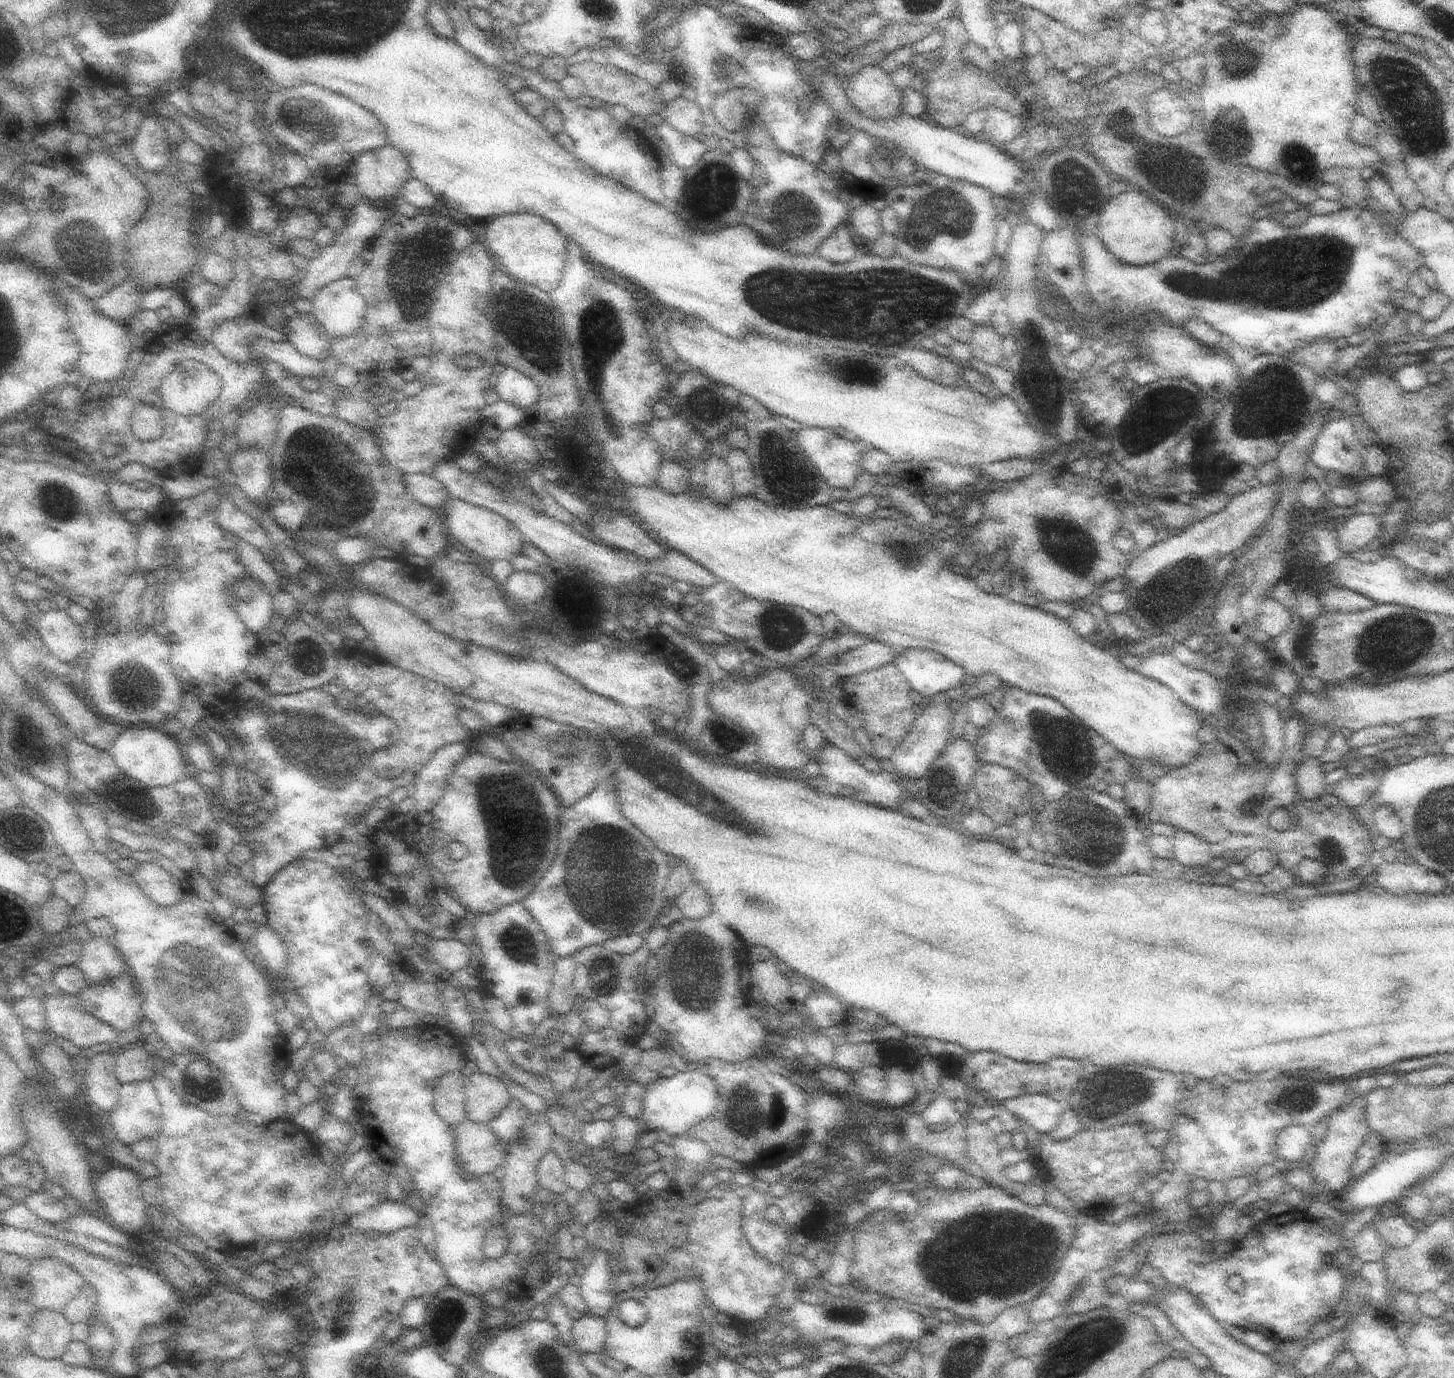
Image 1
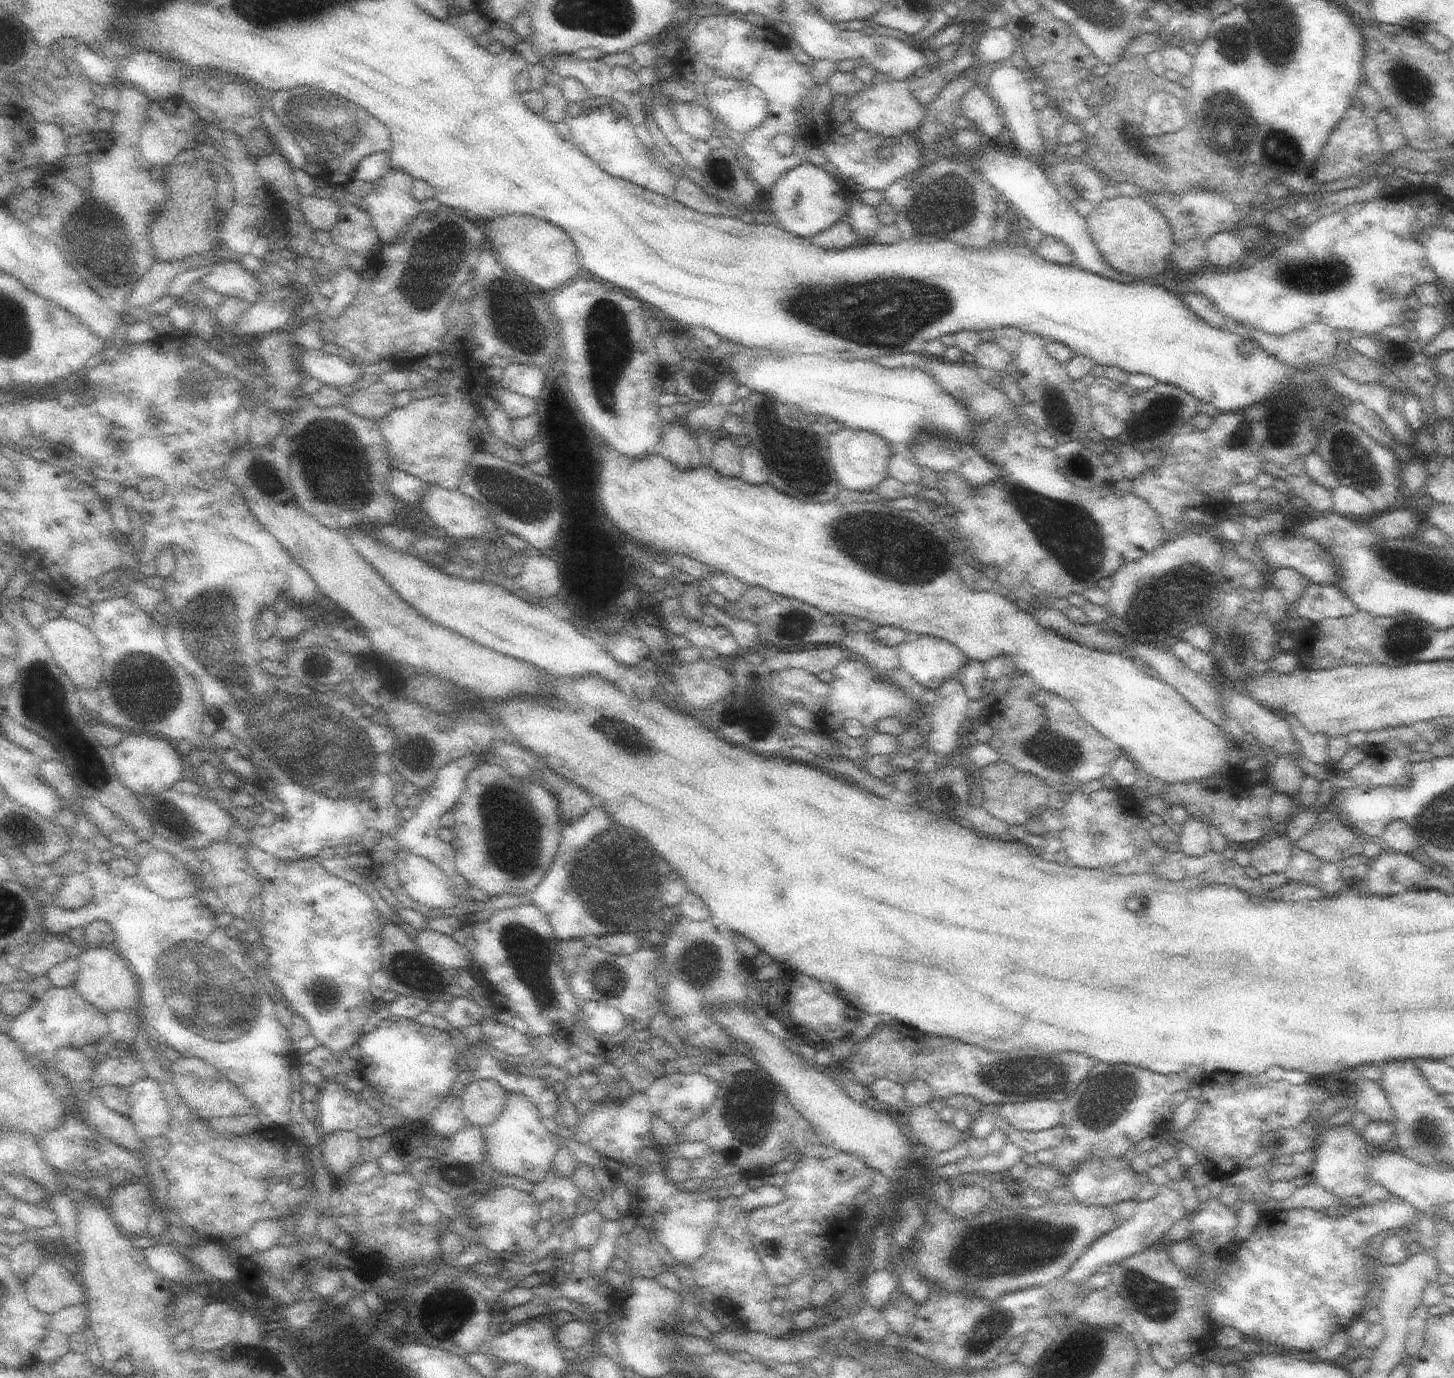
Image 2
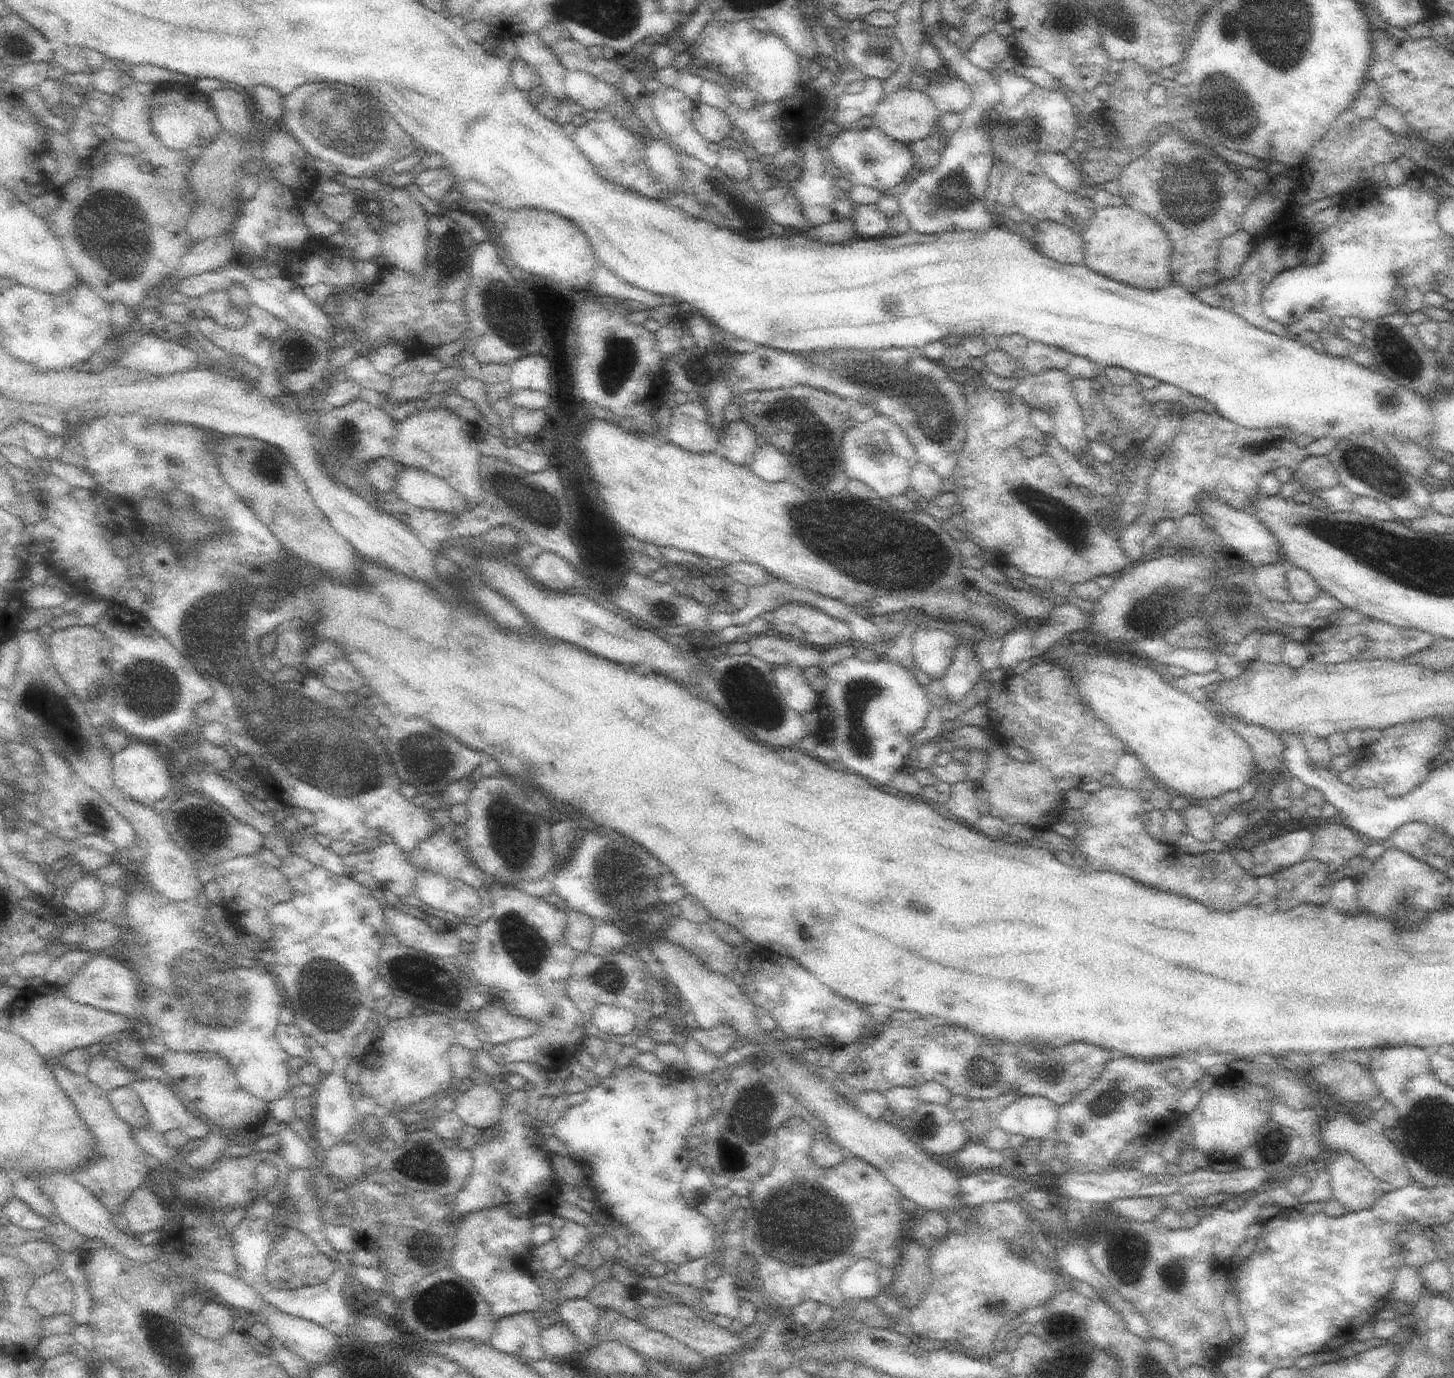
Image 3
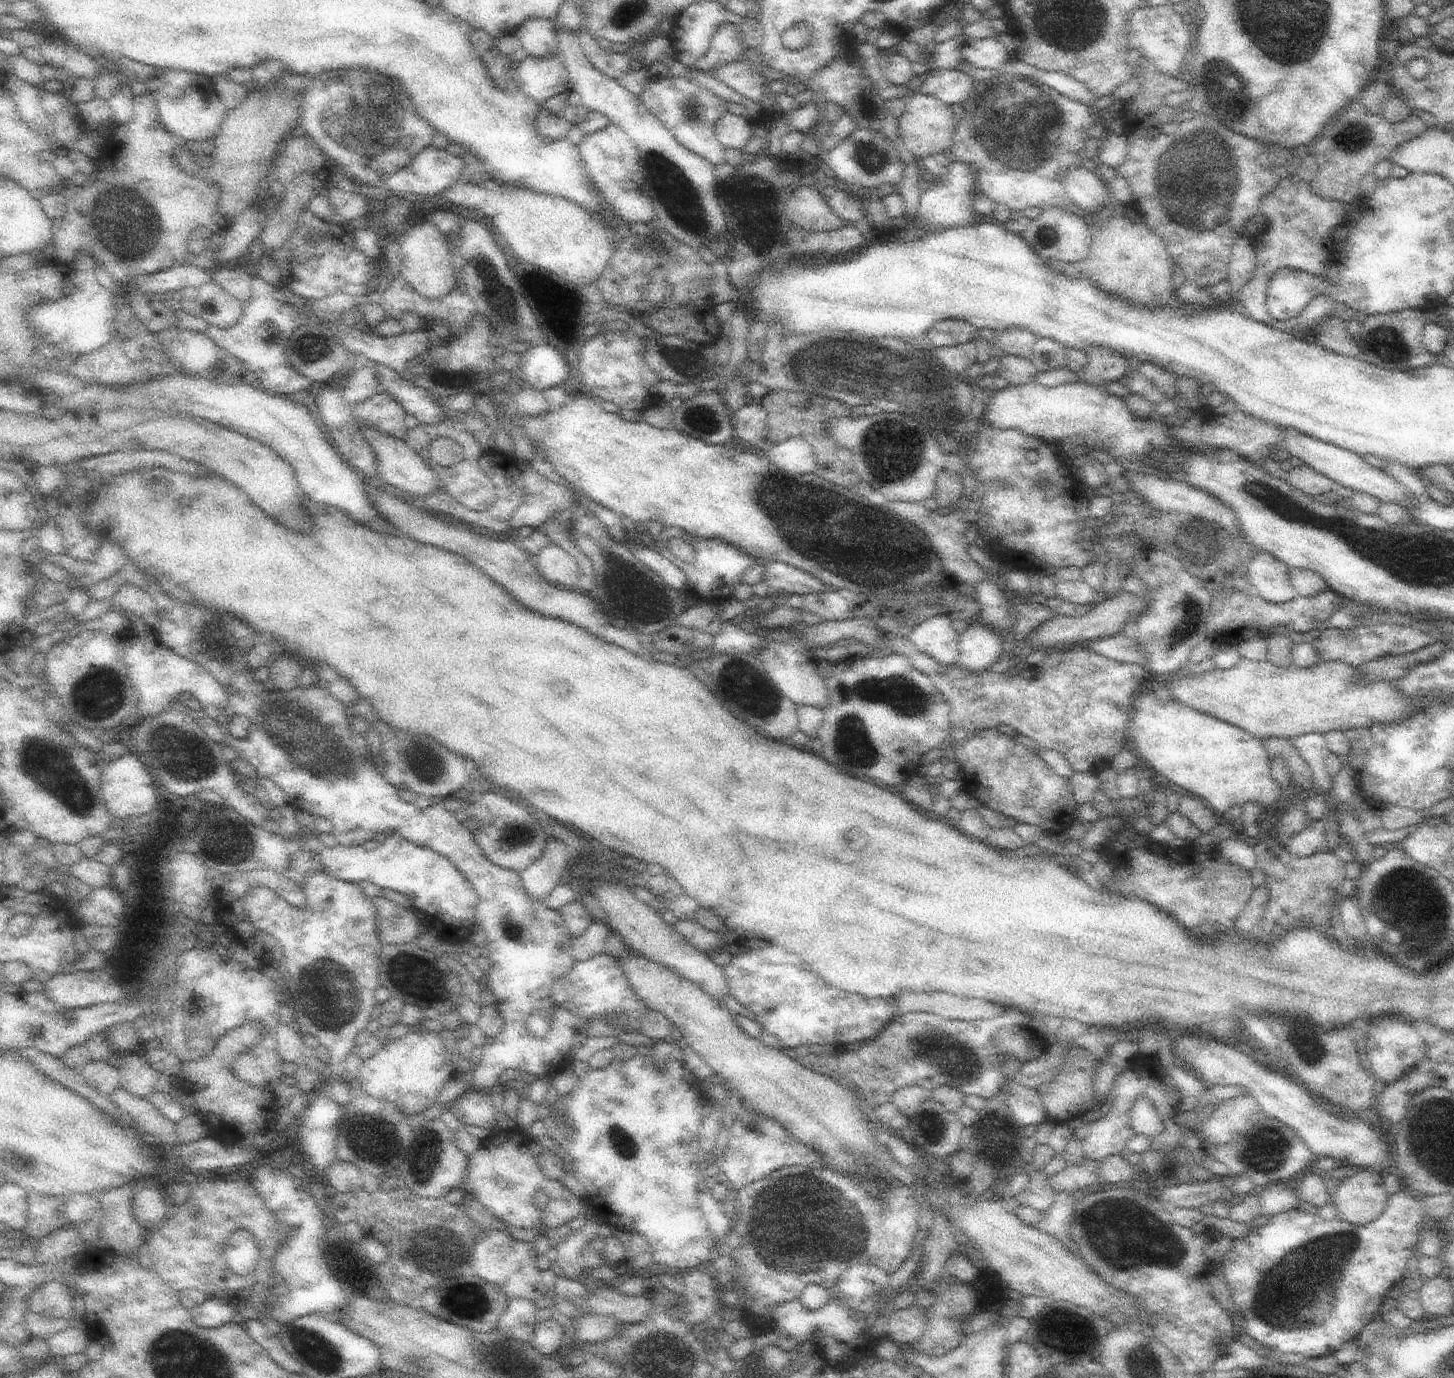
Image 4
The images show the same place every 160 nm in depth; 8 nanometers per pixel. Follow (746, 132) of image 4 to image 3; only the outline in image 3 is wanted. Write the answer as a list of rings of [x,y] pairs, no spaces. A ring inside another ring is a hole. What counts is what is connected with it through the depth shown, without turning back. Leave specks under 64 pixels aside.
[[[702,100],[696,102],[692,122],[704,138],[718,144],[726,140],[736,127],[728,114]]]

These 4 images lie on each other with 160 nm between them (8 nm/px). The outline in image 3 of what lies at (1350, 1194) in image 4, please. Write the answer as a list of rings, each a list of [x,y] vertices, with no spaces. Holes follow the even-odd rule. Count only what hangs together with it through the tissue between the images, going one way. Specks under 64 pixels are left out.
[[[1343,1151],[1342,1153],[1327,1152],[1322,1159],[1322,1167],[1327,1170],[1332,1190],[1332,1198],[1344,1204],[1350,1213],[1364,1209],[1371,1209],[1377,1200],[1385,1193],[1380,1187],[1381,1180],[1378,1180],[1361,1160]]]

